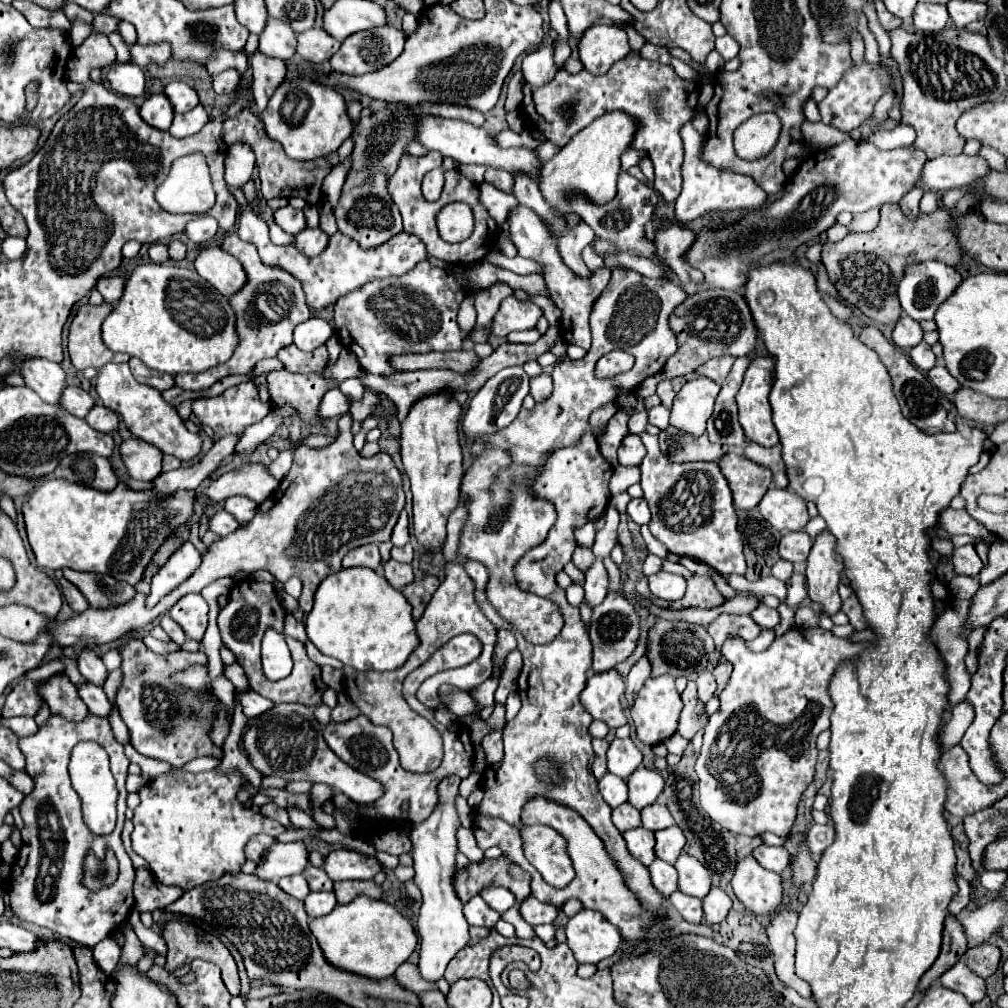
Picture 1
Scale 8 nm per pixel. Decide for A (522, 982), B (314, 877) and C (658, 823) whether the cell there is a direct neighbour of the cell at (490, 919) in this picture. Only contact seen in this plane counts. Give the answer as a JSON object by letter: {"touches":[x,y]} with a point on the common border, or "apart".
{"A":"apart","B":"apart","C":"apart"}

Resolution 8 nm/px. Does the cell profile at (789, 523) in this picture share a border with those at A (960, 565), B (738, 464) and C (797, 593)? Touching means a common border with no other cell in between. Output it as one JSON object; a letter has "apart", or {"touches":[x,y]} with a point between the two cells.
{"A":"apart","B":{"touches":[763,494]},"C":"apart"}

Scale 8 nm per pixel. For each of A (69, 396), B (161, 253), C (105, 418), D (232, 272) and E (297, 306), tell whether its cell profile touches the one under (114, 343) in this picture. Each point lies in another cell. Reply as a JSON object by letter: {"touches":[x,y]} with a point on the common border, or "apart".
{"A":"apart","B":{"touches":[159,262]},"C":"apart","D":{"touches":[210,284]},"E":{"touches":[233,348]}}

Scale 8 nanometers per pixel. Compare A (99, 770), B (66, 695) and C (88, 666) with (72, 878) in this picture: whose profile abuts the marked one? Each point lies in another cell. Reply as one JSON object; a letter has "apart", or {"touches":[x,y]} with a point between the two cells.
{"A":{"touches":[79,796]},"B":{"touches":[69,720]},"C":"apart"}

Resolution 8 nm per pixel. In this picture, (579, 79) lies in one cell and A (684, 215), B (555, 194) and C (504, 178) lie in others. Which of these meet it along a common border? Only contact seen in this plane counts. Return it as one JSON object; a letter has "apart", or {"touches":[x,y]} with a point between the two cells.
{"A":{"touches":[683,158]},"B":{"touches":[604,115]},"C":"apart"}

